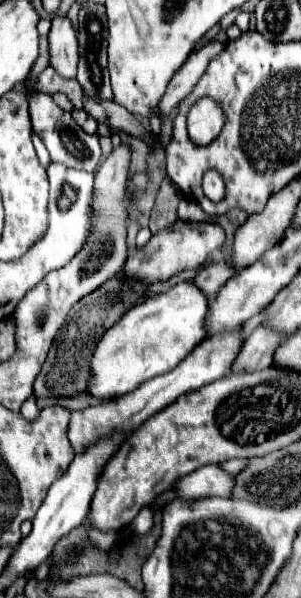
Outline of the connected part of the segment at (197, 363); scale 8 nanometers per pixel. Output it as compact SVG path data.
M237 329L237 333L213 333L199 347L195 347L175 369L171 369L171 373L157 375L157 377L145 381L139 389L135 389L127 395L121 395L111 403L87 407L83 411L73 411L71 421L69 421L69 441L73 445L73 451L81 453L89 445L93 445L99 437L111 433L113 429L133 431L143 421L147 421L149 415L155 415L157 411L165 409L179 395L191 393L207 383L213 383L213 381L225 377L229 371L229 365L233 365L233 357L237 357L237 349L241 349L241 345L243 345L241 329Z

